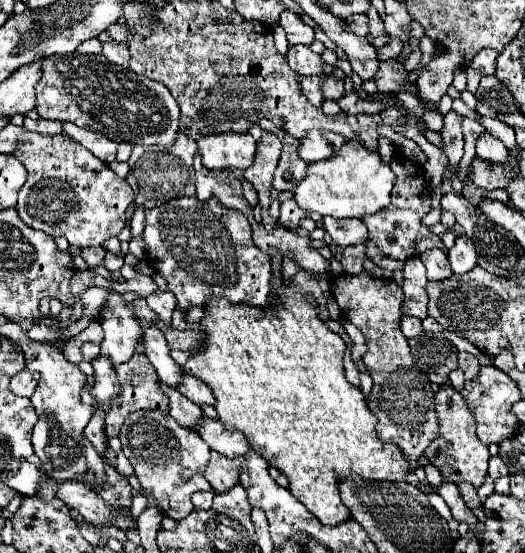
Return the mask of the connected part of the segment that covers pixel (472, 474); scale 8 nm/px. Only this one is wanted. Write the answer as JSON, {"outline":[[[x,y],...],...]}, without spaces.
{"outline":[[[449,383],[439,385],[439,391],[435,393],[435,411],[439,421],[439,437],[429,443],[425,457],[433,467],[439,469],[439,473],[453,481],[461,483],[467,481],[473,487],[481,487],[487,475],[487,461],[489,461],[489,449],[483,445],[475,435],[475,419],[471,417],[471,411],[467,409],[461,393],[457,393]]]}

